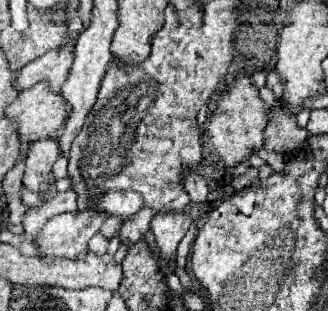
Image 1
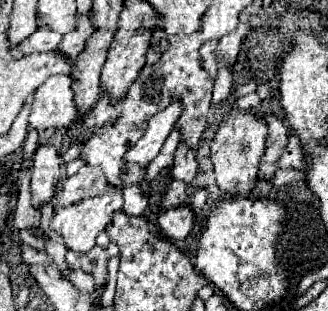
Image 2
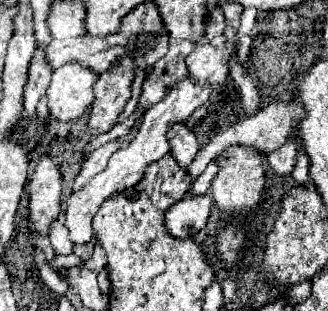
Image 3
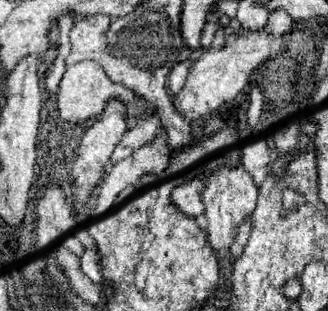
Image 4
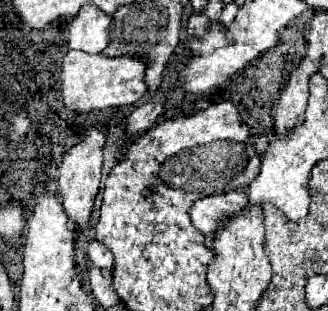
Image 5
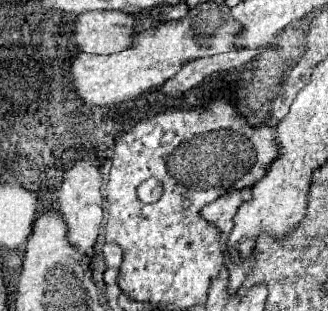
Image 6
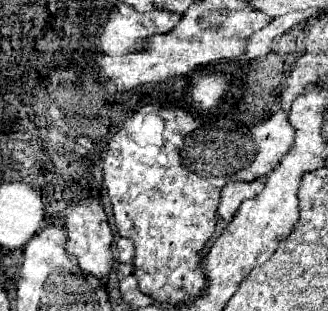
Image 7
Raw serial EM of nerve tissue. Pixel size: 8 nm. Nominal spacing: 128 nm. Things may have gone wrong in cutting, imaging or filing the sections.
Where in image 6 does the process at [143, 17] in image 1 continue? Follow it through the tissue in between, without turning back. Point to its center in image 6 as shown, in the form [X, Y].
[81, 203]

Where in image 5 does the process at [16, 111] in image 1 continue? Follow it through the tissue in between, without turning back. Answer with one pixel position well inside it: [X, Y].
[90, 83]

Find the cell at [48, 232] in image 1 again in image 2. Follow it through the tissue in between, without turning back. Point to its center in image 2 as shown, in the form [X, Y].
[79, 225]

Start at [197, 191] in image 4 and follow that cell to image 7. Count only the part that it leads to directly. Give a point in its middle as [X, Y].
[234, 194]

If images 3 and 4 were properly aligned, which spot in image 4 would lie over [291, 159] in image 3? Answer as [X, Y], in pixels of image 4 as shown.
[283, 144]

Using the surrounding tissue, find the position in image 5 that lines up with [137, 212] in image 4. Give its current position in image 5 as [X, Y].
[144, 225]

